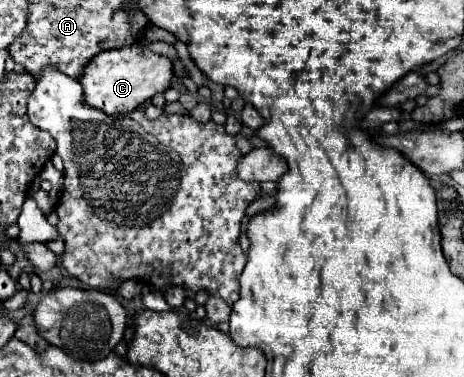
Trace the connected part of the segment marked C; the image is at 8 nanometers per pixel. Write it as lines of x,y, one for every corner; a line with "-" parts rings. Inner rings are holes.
112,49
96,55
92,63
88,63
88,71
80,77
80,85
84,87
86,103
102,109
108,115
130,113
140,107
144,101
152,99
156,93
164,93
174,77
174,65
168,57
144,57
140,49

